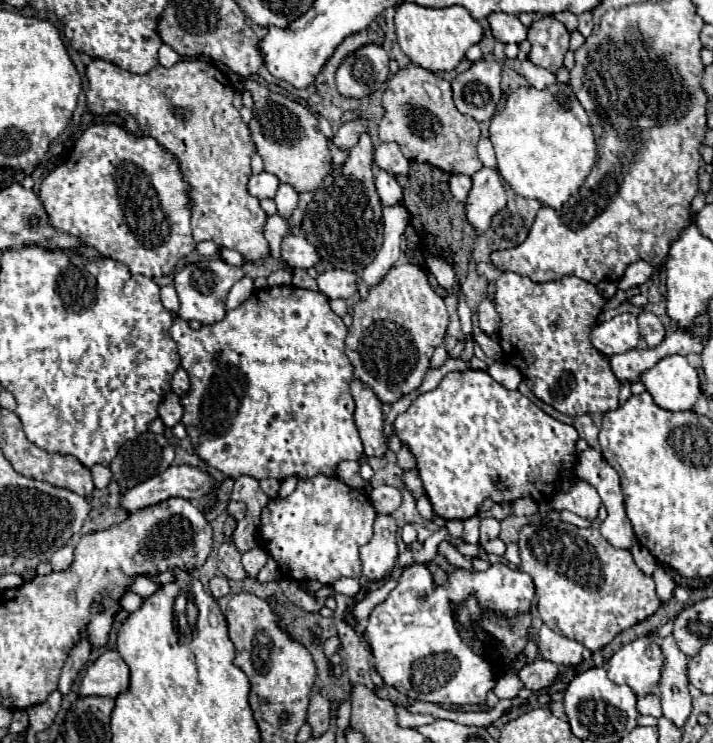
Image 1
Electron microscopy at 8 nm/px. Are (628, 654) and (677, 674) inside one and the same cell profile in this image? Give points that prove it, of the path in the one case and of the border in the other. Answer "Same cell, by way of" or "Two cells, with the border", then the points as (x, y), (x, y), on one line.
Two cells, with the border (657, 691), (657, 686), (659, 684), (659, 681), (661, 680), (664, 664), (666, 661), (665, 656), (663, 655), (663, 650), (660, 646), (659, 639)

